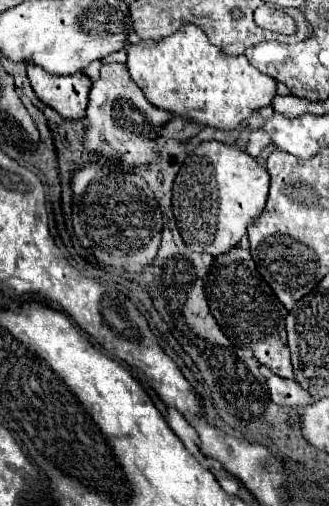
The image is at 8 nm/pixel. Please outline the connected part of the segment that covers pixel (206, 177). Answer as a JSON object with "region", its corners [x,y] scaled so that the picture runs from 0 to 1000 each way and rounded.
{"region":[[[620,279],[553,322],[535,358],[523,413],[541,457],[596,500],[675,504],[748,464],[754,445],[796,421],[815,389],[821,346],[748,298],[669,279]]]}

